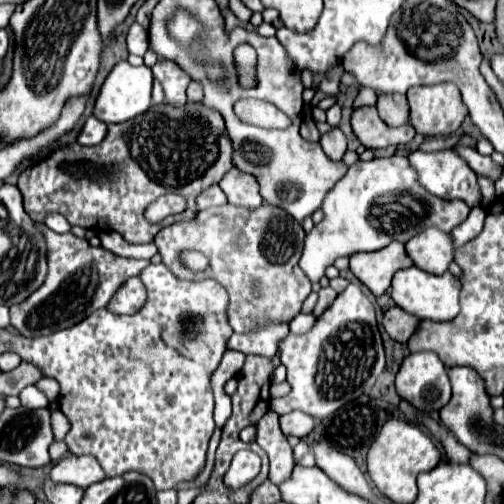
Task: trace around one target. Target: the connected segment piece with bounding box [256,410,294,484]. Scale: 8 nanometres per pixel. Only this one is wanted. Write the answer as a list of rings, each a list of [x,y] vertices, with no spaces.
[[[268,410],[266,416],[258,422],[256,442],[270,456],[270,476],[268,478],[274,484],[280,484],[280,480],[286,480],[292,474],[294,458],[292,458],[292,448],[290,448],[288,440],[280,432],[280,424],[278,424],[278,414],[276,412]]]

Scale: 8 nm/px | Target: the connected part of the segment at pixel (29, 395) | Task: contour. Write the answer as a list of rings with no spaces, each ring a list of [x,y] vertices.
[[[26,386],[22,392],[20,392],[20,400],[22,400],[22,406],[24,408],[46,408],[48,406],[48,398],[36,388],[36,386]]]

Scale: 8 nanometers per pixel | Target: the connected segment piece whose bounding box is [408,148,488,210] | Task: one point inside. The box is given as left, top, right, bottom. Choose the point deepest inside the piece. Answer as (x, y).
(445, 173)

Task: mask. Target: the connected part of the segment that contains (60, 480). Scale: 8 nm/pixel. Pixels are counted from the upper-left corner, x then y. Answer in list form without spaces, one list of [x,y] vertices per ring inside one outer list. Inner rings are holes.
[[[66,454],[58,464],[54,464],[50,478],[56,484],[74,484],[78,488],[88,488],[90,484],[96,484],[106,476],[94,456]]]

